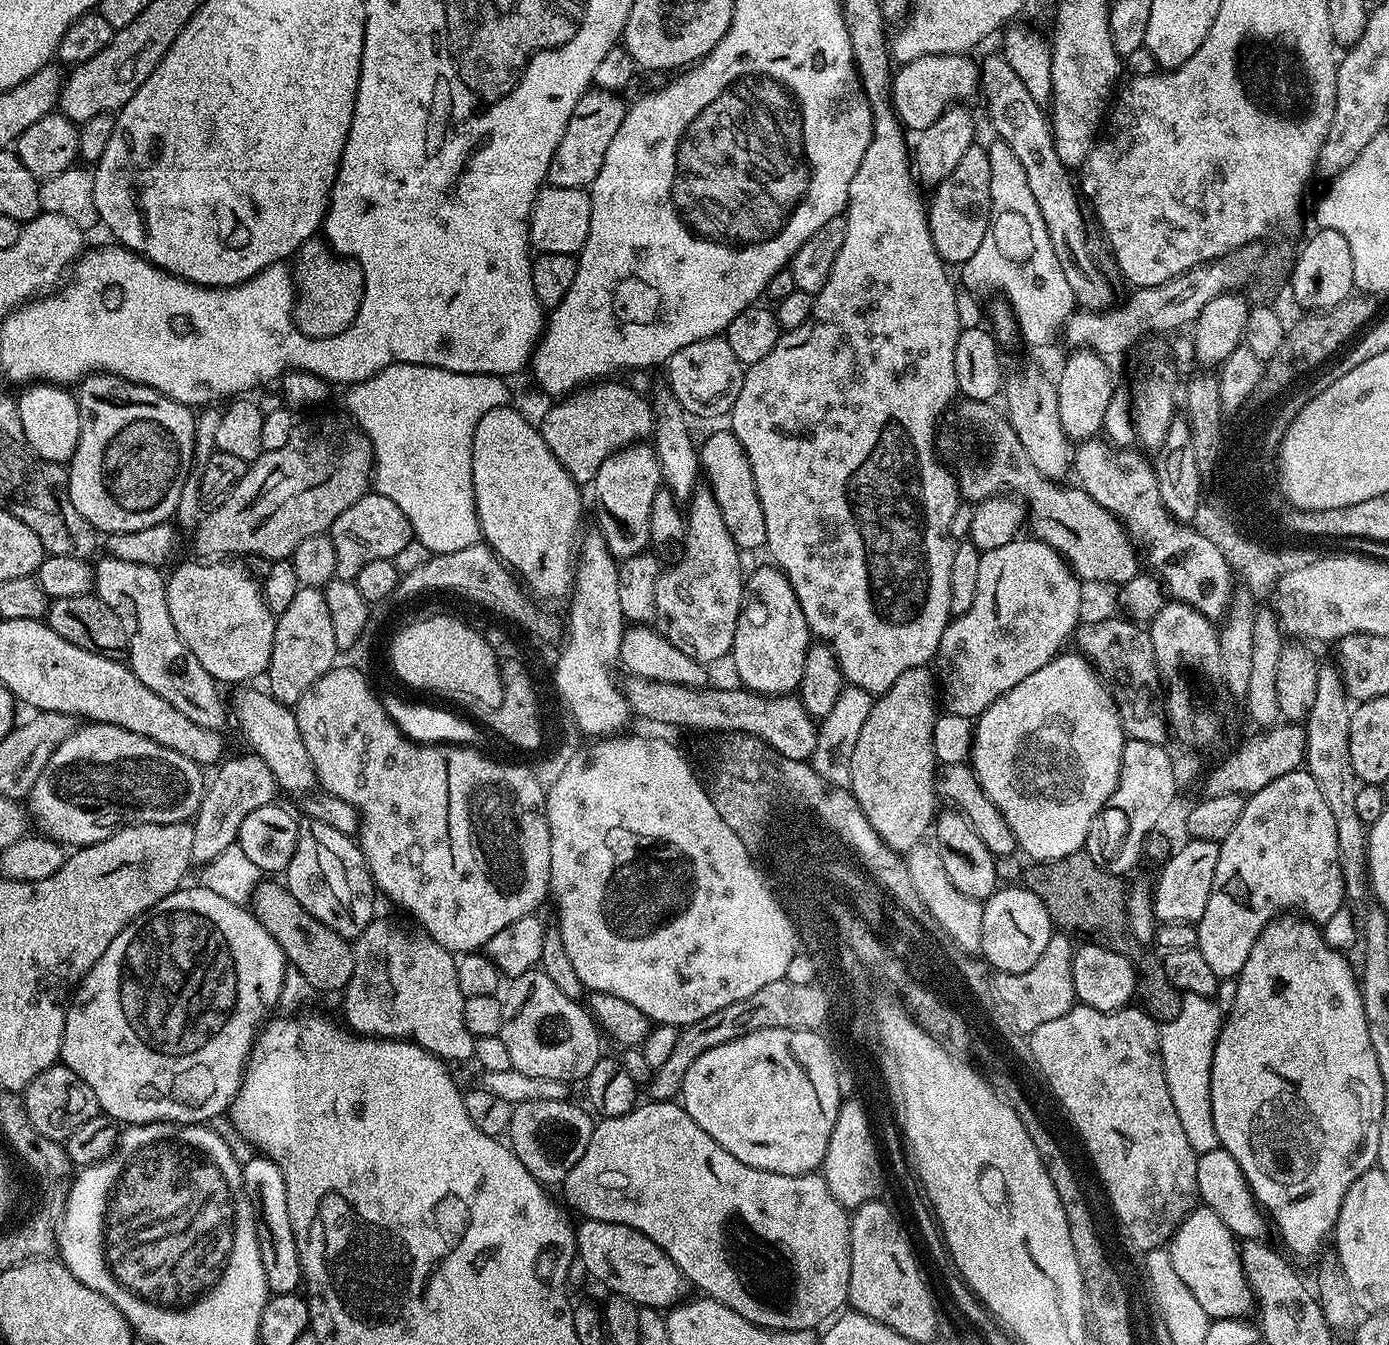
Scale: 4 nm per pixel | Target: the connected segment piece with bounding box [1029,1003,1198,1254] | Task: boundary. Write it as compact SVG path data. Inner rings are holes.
M1077 1003L1069 1012L1062 1014L1062 1018L1054 1018L1054 1022L1046 1022L1044 1025L1038 1026L1038 1030L1034 1030L1029 1038L1029 1049L1032 1051L1032 1059L1040 1061L1042 1074L1052 1081L1053 1088L1056 1088L1060 1098L1064 1099L1068 1111L1072 1113L1073 1120L1076 1120L1076 1124L1079 1124L1081 1132L1088 1140L1088 1147L1092 1148L1095 1175L1103 1185L1108 1200L1112 1204L1123 1239L1133 1249L1144 1254L1151 1251L1152 1248L1167 1245L1180 1228L1180 1223L1197 1207L1196 1157L1198 1154L1190 1146L1190 1142L1186 1139L1186 1133L1182 1131L1182 1122L1178 1122L1178 1114L1174 1111L1174 1102L1170 1102L1170 1086L1166 1086L1166 1074L1164 1073L1164 1063L1160 1053L1160 1028L1157 1021L1153 1020L1140 1006L1119 1008L1117 1012L1103 1012L1102 1010L1094 1010L1085 1004Z

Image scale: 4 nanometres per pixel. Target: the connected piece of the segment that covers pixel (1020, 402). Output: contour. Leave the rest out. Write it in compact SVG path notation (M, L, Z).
M1024 368L1007 377L1002 388L1002 400L1008 403L1006 415L1034 470L1038 470L1038 474L1042 474L1047 480L1063 481L1063 476L1070 472L1070 441L1058 418L1055 383L1051 379L1048 381L1036 368Z

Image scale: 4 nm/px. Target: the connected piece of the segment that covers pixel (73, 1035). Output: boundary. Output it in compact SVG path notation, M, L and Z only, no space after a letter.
M181 886L171 892L162 902L150 906L110 946L106 954L94 962L94 966L76 985L67 1005L66 1026L62 1030L62 1050L60 1060L74 1070L96 1092L103 1115L121 1120L121 1125L149 1124L150 1122L170 1122L171 1124L208 1124L208 1116L225 1115L232 1104L233 1095L240 1089L242 1070L248 1066L248 1057L253 1043L262 1027L269 1019L268 1011L279 1005L279 994L283 988L286 959L282 946L267 932L263 924L256 920L247 907L226 902L226 898L213 894L211 890L199 886Z

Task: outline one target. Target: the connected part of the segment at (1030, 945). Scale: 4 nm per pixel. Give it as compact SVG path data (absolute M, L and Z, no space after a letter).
M1000 886L989 900L983 901L982 942L980 952L996 972L1022 974L1042 958L1042 950L1054 934L1054 925L1046 906L1029 888L1023 886Z

